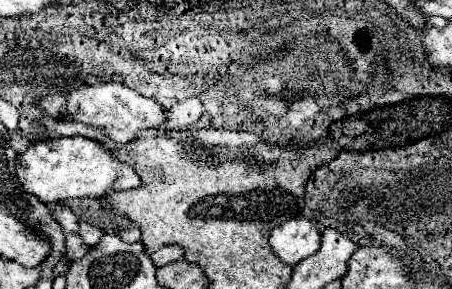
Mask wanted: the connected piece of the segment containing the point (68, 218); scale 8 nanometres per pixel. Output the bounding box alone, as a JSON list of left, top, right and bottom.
[53,203,79,233]

